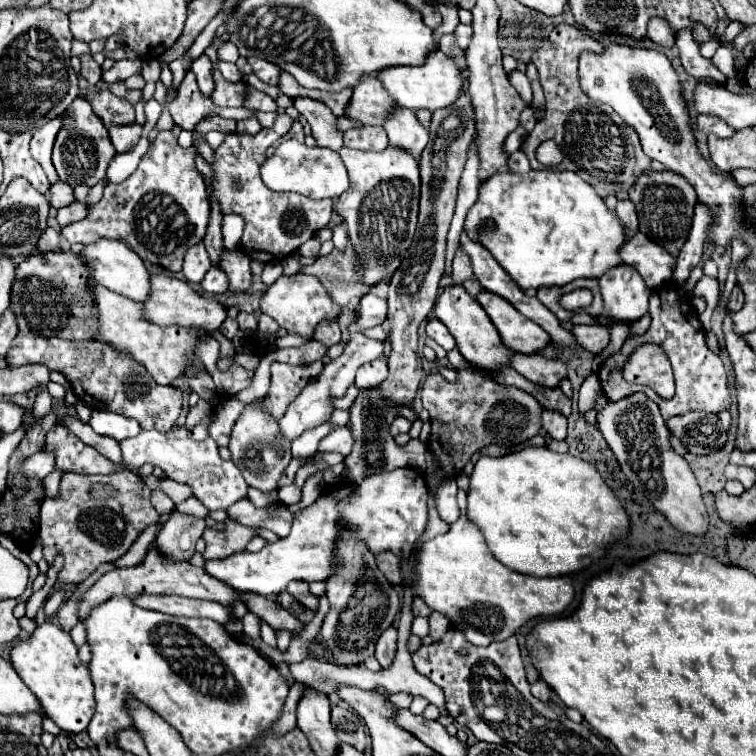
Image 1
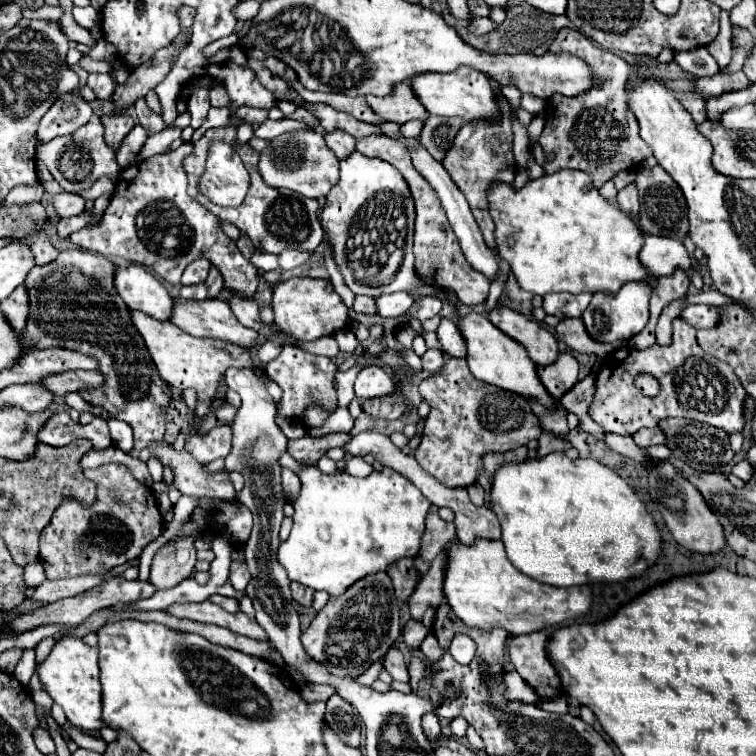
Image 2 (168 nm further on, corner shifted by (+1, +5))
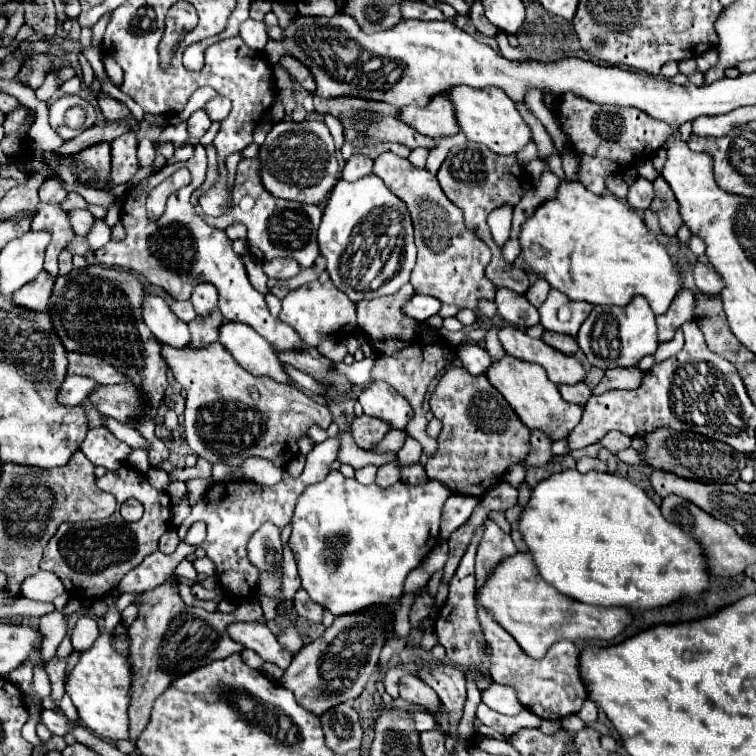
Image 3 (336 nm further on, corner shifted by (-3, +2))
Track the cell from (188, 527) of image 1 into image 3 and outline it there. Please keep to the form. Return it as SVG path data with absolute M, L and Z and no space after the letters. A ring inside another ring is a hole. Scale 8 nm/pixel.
M171 576L163 586L157 586L149 594L139 594L133 600L139 608L139 614L129 628L129 654L133 664L133 688L131 688L131 708L129 708L131 742L135 742L139 734L145 730L155 698L163 694L175 678L243 650L243 646L227 634L229 624L255 622L257 618L263 616L263 610L257 600L243 602L231 614L221 614L221 612L209 614L201 608L187 608L179 598L177 588L173 588L175 580L177 576Z

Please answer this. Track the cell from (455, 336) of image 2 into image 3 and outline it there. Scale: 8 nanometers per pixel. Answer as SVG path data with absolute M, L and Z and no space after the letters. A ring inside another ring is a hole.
M475 344L457 346L457 356L463 362L463 368L473 376L485 374L489 364L491 364L491 358L489 358L487 350L483 350L481 346L475 346Z

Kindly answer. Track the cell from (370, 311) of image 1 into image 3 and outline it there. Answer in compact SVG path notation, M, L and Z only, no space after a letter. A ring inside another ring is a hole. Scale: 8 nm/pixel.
M415 294L407 304L405 304L405 314L409 314L411 318L425 322L427 318L439 314L441 302L437 302L437 298L429 298L429 296L419 296Z

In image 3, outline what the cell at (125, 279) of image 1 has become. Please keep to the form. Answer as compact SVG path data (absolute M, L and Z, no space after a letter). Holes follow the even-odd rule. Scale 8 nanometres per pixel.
M157 296L145 298L143 320L161 344L167 344L171 348L187 348L191 344L187 324L169 314L169 306L163 298Z

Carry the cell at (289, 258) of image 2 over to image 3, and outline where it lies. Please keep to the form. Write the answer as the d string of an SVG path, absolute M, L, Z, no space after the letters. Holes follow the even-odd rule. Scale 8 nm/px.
M275 258L275 260L267 260L263 264L263 272L267 274L267 278L275 278L275 280L281 280L281 282L293 278L299 270L301 268L291 258Z

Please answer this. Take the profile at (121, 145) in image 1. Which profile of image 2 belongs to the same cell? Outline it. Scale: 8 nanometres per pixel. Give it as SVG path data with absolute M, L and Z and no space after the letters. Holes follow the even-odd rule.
M135 125L129 131L129 135L125 135L125 139L121 141L121 145L117 149L117 163L119 163L121 169L125 169L125 167L135 163L137 153L141 151L145 139L147 139L147 133L145 133L145 129L141 125Z

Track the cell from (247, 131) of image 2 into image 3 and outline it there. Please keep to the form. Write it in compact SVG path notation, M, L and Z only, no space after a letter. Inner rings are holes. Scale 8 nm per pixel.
M237 152L237 154L229 154L227 158L225 158L225 164L227 164L227 170L229 172L228 175L228 186L229 189L232 189L235 181L235 170L237 170L237 164L239 164L239 160L241 160L241 154Z

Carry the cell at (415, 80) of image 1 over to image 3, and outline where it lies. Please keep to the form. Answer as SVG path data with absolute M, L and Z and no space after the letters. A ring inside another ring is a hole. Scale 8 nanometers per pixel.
M461 86L457 90L449 92L449 98L455 106L457 122L461 126L461 132L479 144L485 144L495 154L517 154L531 142L531 130L521 118L521 114L515 108L515 102L497 88L485 88L485 90L473 90L469 86Z

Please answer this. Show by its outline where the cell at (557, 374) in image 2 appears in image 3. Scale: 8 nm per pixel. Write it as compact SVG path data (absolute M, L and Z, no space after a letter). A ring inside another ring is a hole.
M581 382L581 386L559 386L559 392L561 392L565 402L579 404L579 406L585 406L587 400L591 398L591 390L583 382Z

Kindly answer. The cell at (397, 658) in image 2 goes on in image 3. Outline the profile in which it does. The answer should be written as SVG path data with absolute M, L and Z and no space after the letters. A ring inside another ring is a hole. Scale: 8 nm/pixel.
M405 676L405 678L401 678L399 694L409 704L415 704L423 712L431 714L435 718L435 728L441 728L441 722L437 716L437 712L441 710L441 702L439 702L437 694L429 686L425 686L425 682L421 682L417 676Z

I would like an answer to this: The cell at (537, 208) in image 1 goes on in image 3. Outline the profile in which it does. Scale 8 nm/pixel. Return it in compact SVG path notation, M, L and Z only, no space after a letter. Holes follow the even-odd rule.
M563 180L557 198L541 204L523 224L519 242L523 262L573 300L627 306L635 296L643 296L659 316L683 288L683 270L673 264L643 218L627 202L609 192L597 196L581 182Z

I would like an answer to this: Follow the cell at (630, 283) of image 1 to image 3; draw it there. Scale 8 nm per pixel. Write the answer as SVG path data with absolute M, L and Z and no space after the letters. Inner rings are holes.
M633 298L633 302L629 302L629 306L623 308L595 306L589 318L581 324L577 342L591 366L597 366L601 370L633 368L639 364L641 358L655 354L659 346L655 314L651 312L649 302L645 302L645 298Z

